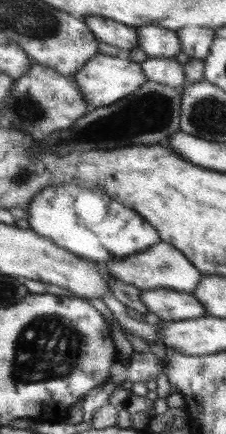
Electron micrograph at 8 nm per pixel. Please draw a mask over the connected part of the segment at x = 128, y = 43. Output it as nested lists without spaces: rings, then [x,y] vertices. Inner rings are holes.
[[[88,16],[81,19],[101,42],[118,46],[127,52],[138,46],[135,27],[100,16]]]

